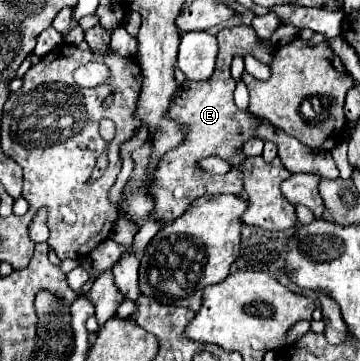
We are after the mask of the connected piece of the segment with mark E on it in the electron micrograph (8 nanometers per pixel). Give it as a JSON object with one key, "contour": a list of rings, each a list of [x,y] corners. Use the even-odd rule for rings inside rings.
{"contour":[[[231,26],[231,28],[223,28],[221,32],[217,32],[217,40],[219,40],[219,56],[217,56],[217,66],[215,72],[209,80],[203,82],[183,82],[179,84],[177,92],[175,92],[175,102],[171,102],[171,118],[175,118],[175,122],[179,122],[185,128],[185,136],[183,142],[175,148],[169,150],[167,154],[163,154],[163,158],[159,160],[159,166],[155,168],[155,174],[151,174],[151,178],[147,178],[147,166],[151,160],[151,146],[143,144],[141,148],[137,148],[131,158],[135,162],[135,168],[131,172],[131,178],[127,182],[127,186],[123,188],[123,194],[127,194],[127,190],[137,190],[139,186],[147,188],[147,194],[151,194],[151,198],[155,200],[153,212],[151,216],[163,224],[171,224],[179,214],[183,214],[187,210],[187,206],[205,194],[241,194],[243,190],[243,180],[241,180],[241,162],[245,160],[245,156],[239,152],[241,144],[251,140],[255,136],[255,128],[259,124],[267,124],[265,120],[249,114],[249,112],[241,112],[235,102],[233,102],[233,90],[235,90],[235,80],[231,78],[231,60],[235,54],[245,56],[247,52],[251,52],[257,60],[261,62],[271,62],[275,50],[261,46],[259,38],[255,36],[251,26]],[[207,156],[219,156],[223,160],[227,160],[233,170],[227,174],[205,174],[203,170],[197,168],[197,162],[201,158]]]}

